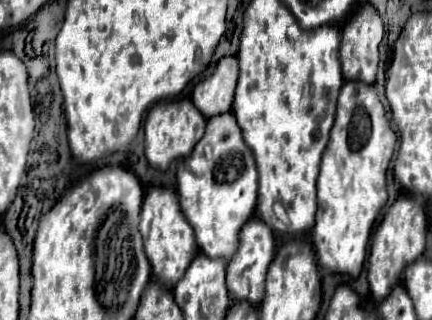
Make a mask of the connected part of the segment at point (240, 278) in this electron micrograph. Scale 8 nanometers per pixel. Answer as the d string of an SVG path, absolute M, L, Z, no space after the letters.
M252 216L242 226L238 250L230 258L228 268L226 268L226 286L228 286L228 292L234 300L246 300L250 304L260 304L262 302L262 298L264 298L264 278L266 278L268 264L274 258L274 248L276 248L276 240L274 240L272 228L260 216Z

